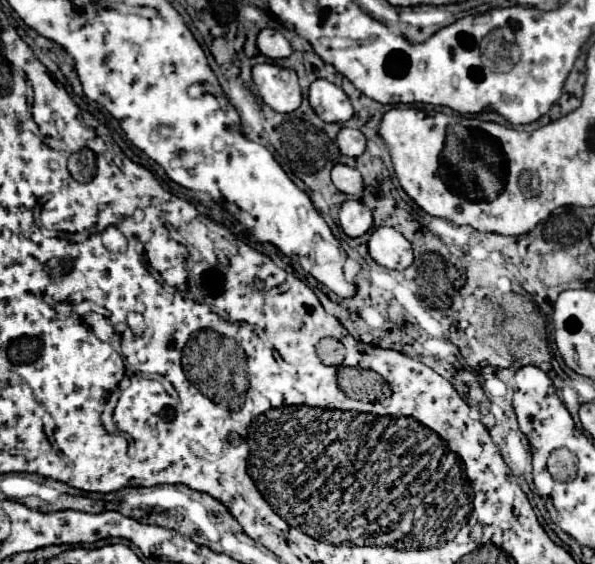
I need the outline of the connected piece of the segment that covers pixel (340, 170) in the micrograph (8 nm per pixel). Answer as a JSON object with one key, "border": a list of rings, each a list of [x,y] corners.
{"border":[[[337,164],[331,170],[331,180],[345,194],[361,194],[363,192],[363,178],[361,178],[357,168],[351,168],[351,166],[345,166],[345,164]]]}

